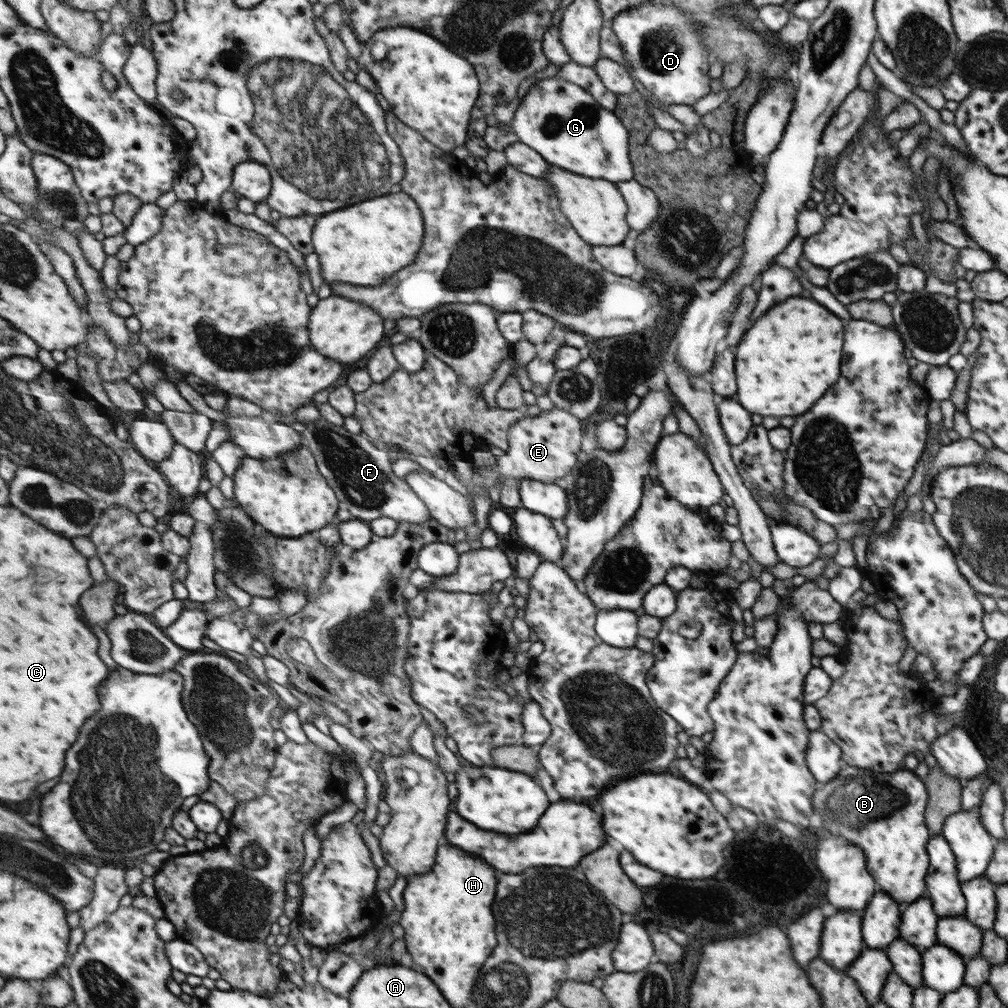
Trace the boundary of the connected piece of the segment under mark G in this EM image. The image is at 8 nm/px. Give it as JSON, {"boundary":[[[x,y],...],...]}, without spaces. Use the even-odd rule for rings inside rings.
{"boundary":[[[559,75],[534,82],[515,111],[511,130],[517,133],[521,142],[539,152],[549,165],[557,165],[569,172],[610,183],[625,182],[634,175],[631,158],[628,156],[628,132],[619,118],[612,111],[601,108],[585,89]]]}

